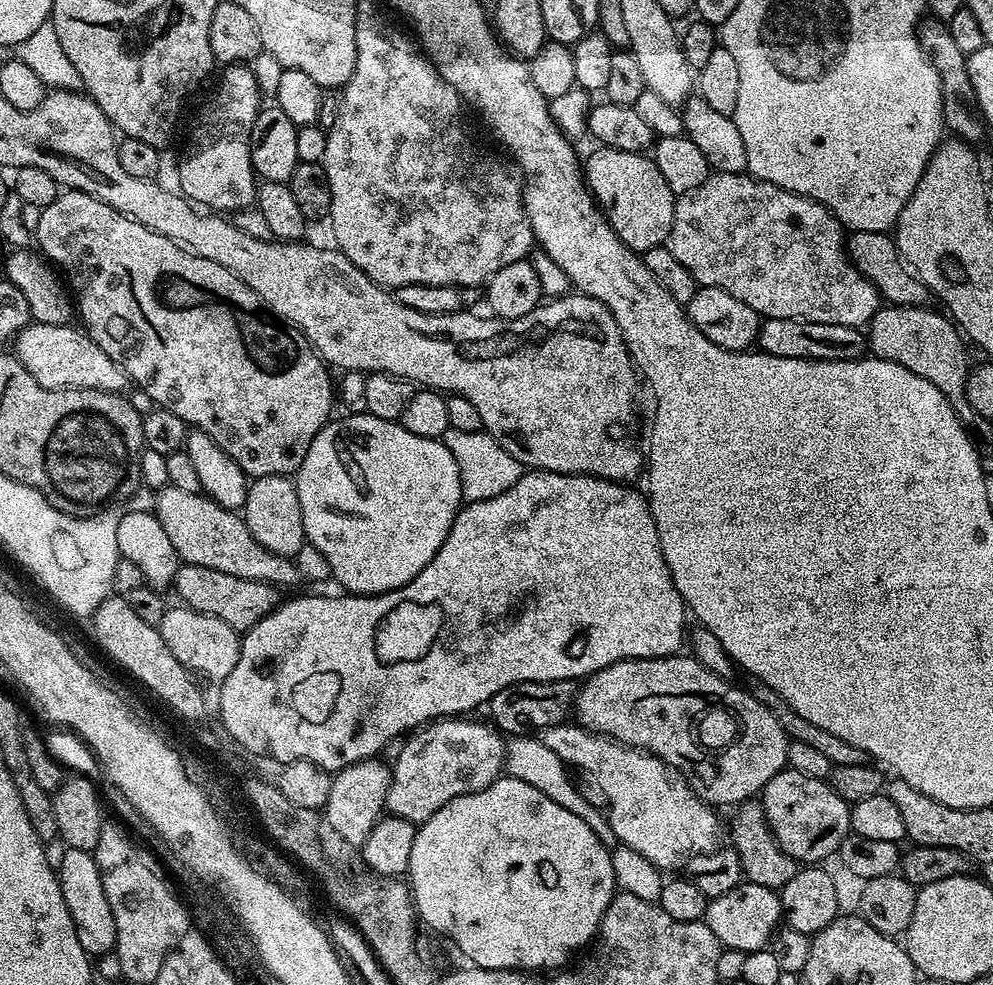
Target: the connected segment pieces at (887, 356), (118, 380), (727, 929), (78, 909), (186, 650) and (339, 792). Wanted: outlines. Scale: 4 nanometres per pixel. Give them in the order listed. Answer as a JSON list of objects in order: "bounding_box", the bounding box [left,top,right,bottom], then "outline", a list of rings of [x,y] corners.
[{"bounding_box":[866,305,970,402],"outline":[[[919,305],[882,306],[868,323],[866,340],[871,353],[877,359],[906,366],[908,370],[913,370],[914,374],[942,390],[949,400],[956,402],[967,391],[970,371],[964,348],[965,341],[949,317],[930,309]]]},{"bounding_box":[14,322,129,393],"outline":[[[29,322],[14,337],[14,355],[44,388],[93,388],[103,392],[123,393],[129,387],[124,368],[102,346],[98,346],[87,332],[69,325],[46,325]]]},{"bounding_box":[702,882,782,954],"outline":[[[741,882],[734,890],[726,890],[726,894],[709,899],[702,922],[714,930],[714,938],[718,938],[724,948],[733,948],[745,954],[767,949],[782,924],[780,897],[766,886]]]},{"bounding_box":[56,847,116,958],"outline":[[[65,847],[62,866],[56,869],[56,876],[60,879],[62,898],[66,898],[66,910],[70,910],[70,918],[74,918],[74,930],[78,930],[82,950],[86,950],[89,958],[101,958],[111,953],[116,946],[114,910],[110,910],[106,890],[102,890],[102,874],[95,855],[86,850]]]},{"bounding_box":[158,606,241,682],"outline":[[[187,606],[169,607],[158,625],[160,637],[170,646],[170,654],[193,673],[201,672],[215,682],[222,682],[234,670],[240,653],[241,637],[226,622],[213,616],[196,612]]]},{"bounding_box":[322,758,391,845],"outline":[[[380,758],[360,760],[340,769],[332,777],[330,798],[322,809],[323,819],[342,838],[346,838],[346,842],[363,845],[378,817],[385,811],[391,781],[391,767]]]}]

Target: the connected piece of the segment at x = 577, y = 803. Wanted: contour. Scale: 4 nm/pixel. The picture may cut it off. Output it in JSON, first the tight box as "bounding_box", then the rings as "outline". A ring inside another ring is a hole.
{"bounding_box":[504,735,617,846],"outline":[[[513,735],[504,746],[504,766],[507,775],[518,778],[522,782],[530,782],[530,786],[534,786],[534,790],[542,790],[542,794],[546,794],[546,798],[558,802],[558,806],[566,806],[566,810],[570,810],[570,814],[578,814],[578,818],[582,818],[586,822],[586,826],[590,826],[590,830],[594,830],[594,834],[598,834],[598,838],[602,843],[609,846],[617,843],[607,815],[601,809],[599,812],[576,789],[575,782],[568,777],[570,768],[566,761],[558,758],[558,754],[554,754],[554,750],[550,750],[547,746],[542,746],[542,742],[535,735]]]}

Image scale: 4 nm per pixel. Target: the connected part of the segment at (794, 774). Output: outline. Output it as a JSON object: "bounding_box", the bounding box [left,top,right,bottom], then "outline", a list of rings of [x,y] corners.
{"bounding_box":[762,770,852,866],"outline":[[[785,770],[774,774],[762,793],[764,816],[768,819],[768,826],[780,842],[780,849],[797,862],[812,866],[817,862],[824,862],[827,856],[835,857],[840,850],[840,844],[850,835],[852,813],[847,800],[843,800],[831,783],[810,778],[806,774],[795,770]]]}

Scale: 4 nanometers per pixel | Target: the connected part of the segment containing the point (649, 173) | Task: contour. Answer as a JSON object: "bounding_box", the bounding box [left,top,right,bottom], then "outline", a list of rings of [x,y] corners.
{"bounding_box":[582,146,678,254],"outline":[[[603,146],[597,149],[588,161],[583,161],[582,175],[608,225],[634,253],[643,254],[661,247],[672,235],[678,197],[670,190],[666,178],[662,178],[655,159],[642,152],[623,152]]]}

